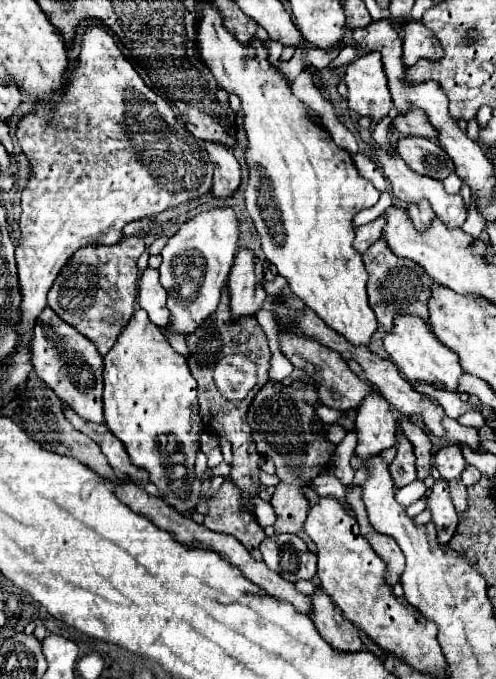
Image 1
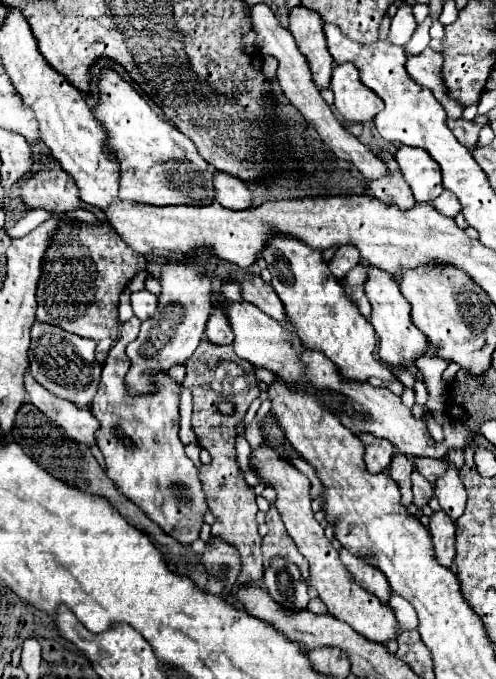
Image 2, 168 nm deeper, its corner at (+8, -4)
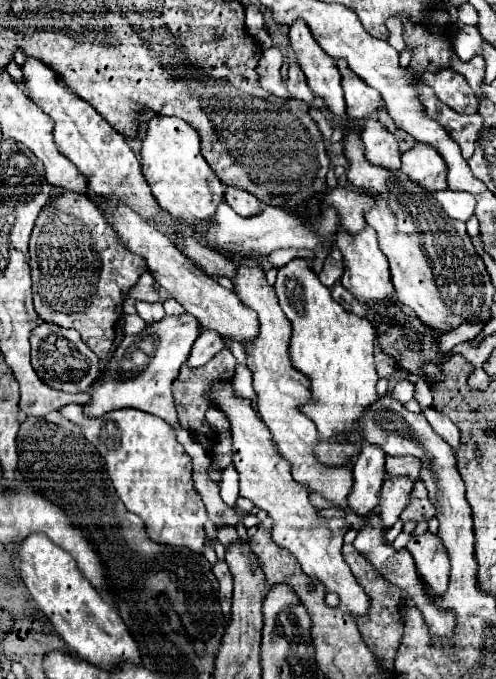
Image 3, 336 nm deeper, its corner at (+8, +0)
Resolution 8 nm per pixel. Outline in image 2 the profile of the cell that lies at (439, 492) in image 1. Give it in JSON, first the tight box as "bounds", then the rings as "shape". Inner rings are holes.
{"bounds":[428,512,456,568],"shape":[[[434,512],[430,518],[430,526],[428,532],[432,536],[432,546],[434,546],[434,556],[436,560],[450,568],[454,564],[454,556],[456,556],[456,528],[450,522],[450,518],[446,516],[446,512]]]}

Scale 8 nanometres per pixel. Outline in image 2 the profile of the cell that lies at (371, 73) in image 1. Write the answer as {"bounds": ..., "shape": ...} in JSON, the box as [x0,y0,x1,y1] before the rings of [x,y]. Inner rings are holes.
{"bounds":[332,62,382,122],"shape":[[[346,62],[334,68],[332,92],[336,94],[334,106],[348,122],[368,122],[382,110],[382,100],[360,82],[354,64]]]}

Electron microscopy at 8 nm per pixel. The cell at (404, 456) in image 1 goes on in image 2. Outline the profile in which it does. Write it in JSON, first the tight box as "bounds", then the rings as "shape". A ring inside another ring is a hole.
{"bounds":[388,454,412,508],"shape":[[[398,454],[392,458],[392,464],[388,468],[388,474],[390,478],[398,484],[400,488],[400,494],[402,494],[402,504],[406,504],[406,508],[412,504],[412,482],[410,482],[410,474],[412,474],[412,462]]]}

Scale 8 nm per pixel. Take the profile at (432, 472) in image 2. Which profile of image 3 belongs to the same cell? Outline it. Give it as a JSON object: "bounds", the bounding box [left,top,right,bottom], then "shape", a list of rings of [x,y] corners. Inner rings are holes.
{"bounds":[386,456,422,480],"shape":[[[400,456],[400,458],[390,458],[386,460],[386,472],[392,476],[410,476],[412,480],[420,476],[422,462],[414,456]]]}

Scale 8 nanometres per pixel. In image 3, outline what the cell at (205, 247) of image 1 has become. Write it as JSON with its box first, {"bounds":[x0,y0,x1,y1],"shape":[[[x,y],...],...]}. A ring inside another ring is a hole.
{"bounds":[86,316,200,428],"shape":[[[164,316],[160,322],[148,324],[140,334],[124,336],[114,358],[106,364],[108,376],[92,392],[92,400],[86,404],[88,416],[102,416],[118,408],[138,408],[166,420],[172,428],[180,428],[180,420],[174,408],[172,382],[178,376],[180,366],[188,360],[192,344],[198,338],[200,322],[190,316]]]}

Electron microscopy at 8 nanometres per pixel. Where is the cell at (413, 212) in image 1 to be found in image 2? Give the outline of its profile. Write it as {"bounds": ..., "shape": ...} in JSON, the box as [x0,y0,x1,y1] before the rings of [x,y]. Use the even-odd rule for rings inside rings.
{"bounds":[368,152,414,210],"shape":[[[378,152],[378,158],[386,162],[388,166],[388,174],[378,178],[378,180],[370,180],[368,182],[368,190],[370,190],[370,196],[374,198],[380,198],[384,202],[392,202],[396,204],[398,208],[402,210],[408,210],[414,206],[414,196],[410,192],[410,186],[406,184],[396,160],[394,160],[394,154],[390,152]]]}

